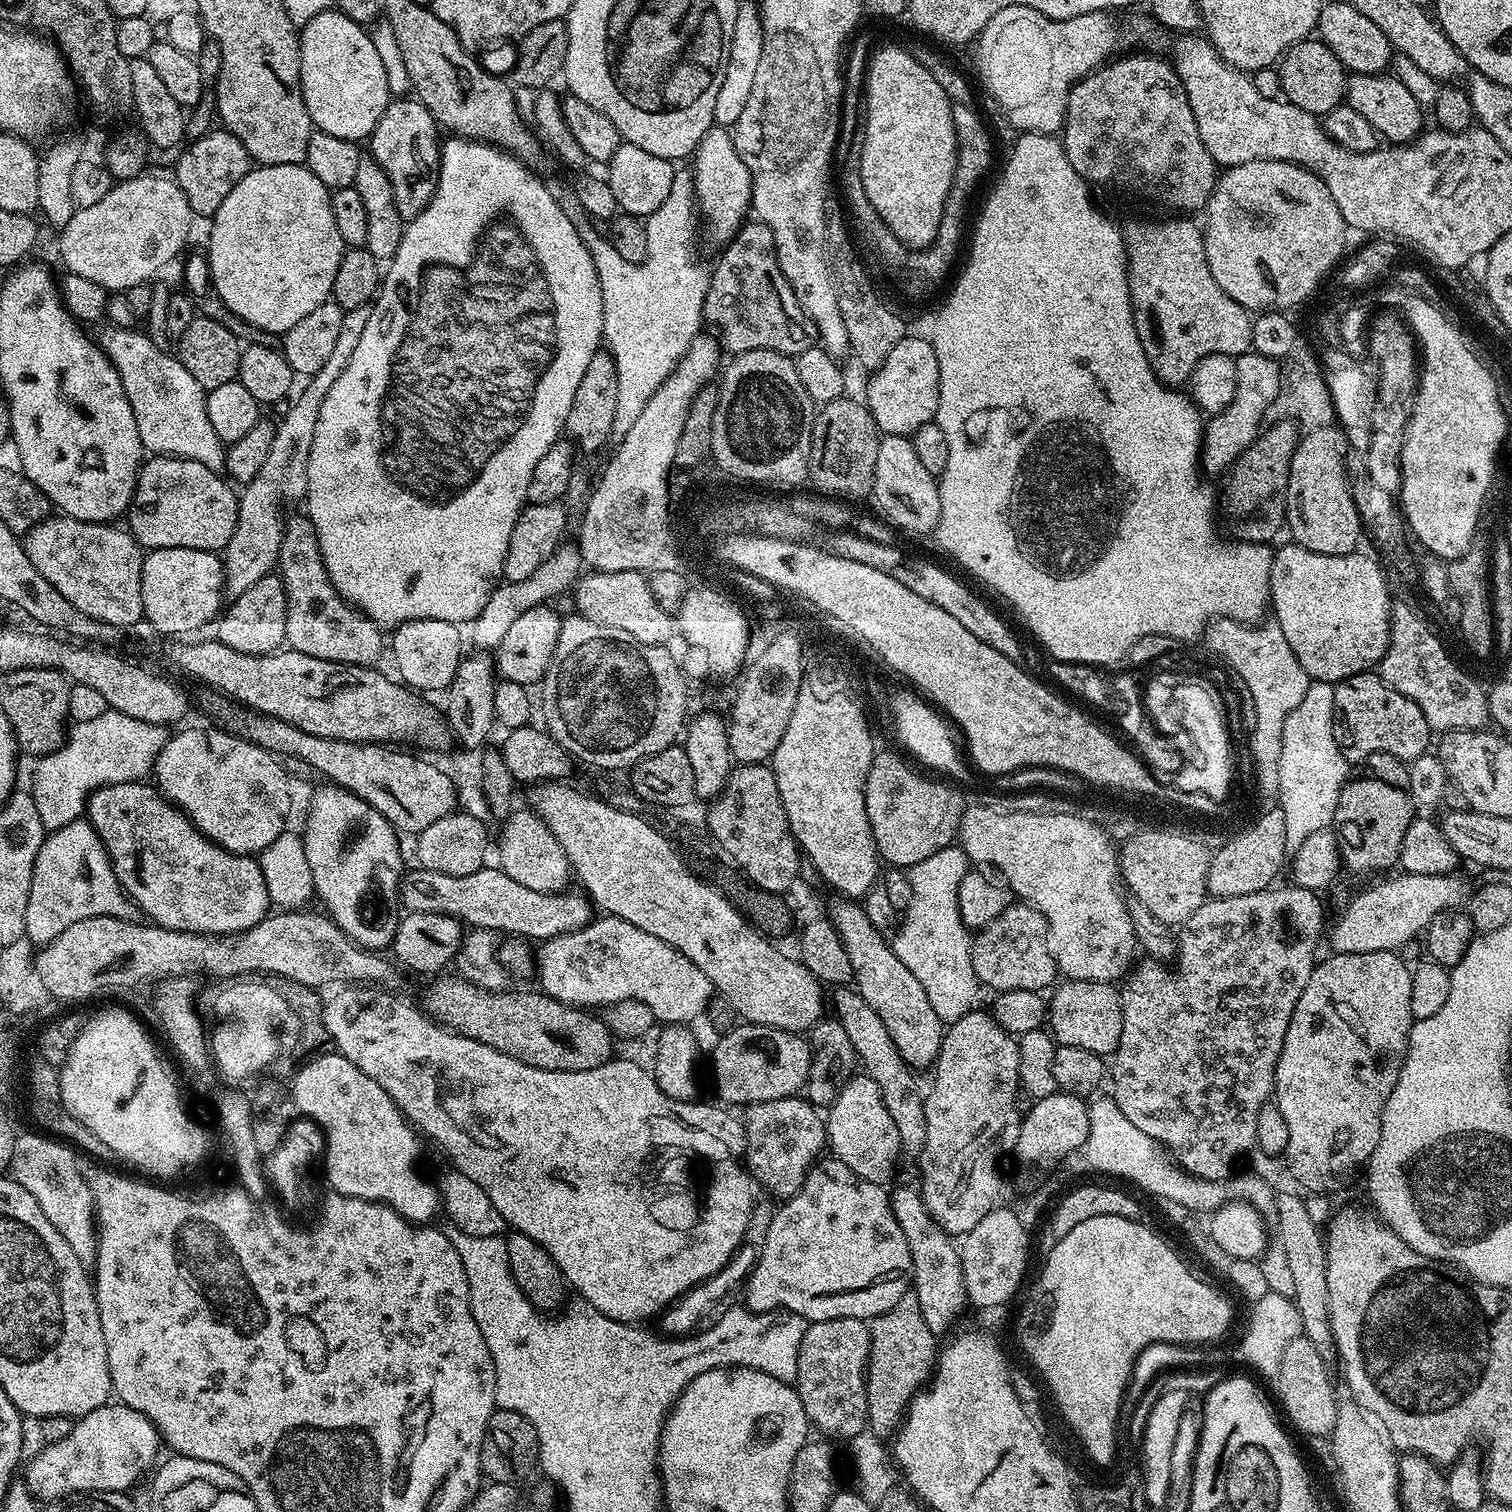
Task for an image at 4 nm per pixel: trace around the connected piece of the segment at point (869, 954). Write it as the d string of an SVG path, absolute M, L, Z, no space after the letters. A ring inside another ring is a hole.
M852 898L832 899L836 900L829 899L826 904L828 921L838 932L838 938L842 938L842 946L846 946L855 990L860 992L862 998L866 1000L866 1005L882 1018L882 1023L890 1032L894 1046L898 1048L898 1054L902 1056L909 1067L913 1070L931 1069L940 1053L946 1025L938 1018L938 1014L934 1014L934 1006L930 1006L930 998L926 998L926 990L922 990L922 982L918 982L918 978L914 978L914 974L910 974L910 970L906 970L906 965L902 962L902 958L898 958L898 954L886 939L885 933L878 931L874 922L870 922L870 918L866 918L863 903Z

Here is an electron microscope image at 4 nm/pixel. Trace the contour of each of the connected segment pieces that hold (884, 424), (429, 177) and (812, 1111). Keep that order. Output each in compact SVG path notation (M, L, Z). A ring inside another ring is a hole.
M908 334L889 352L880 368L871 373L867 382L866 405L873 422L883 435L911 438L923 424L936 419L940 371L931 339Z
M419 98L411 99L393 99L386 106L382 118L378 118L370 137L370 143L372 143L370 155L378 162L378 166L382 166L382 170L386 170L386 178L390 178L390 186L394 194L394 206L398 210L400 219L405 222L418 218L418 214L422 214L422 210L434 194L436 180L440 176L440 145L442 143L441 129L436 119L430 114L428 107Z
M799 1095L749 1104L743 1109L743 1112L744 1160L751 1179L759 1187L761 1184L770 1195L777 1196L777 1201L783 1202L788 1197L795 1196L797 1190L803 1186L804 1179L808 1177L808 1171L812 1169L812 1165L821 1159L823 1152L820 1151L825 1151L828 1138L825 1117L821 1113L820 1116L816 1113L819 1112L817 1105L808 1103L807 1099Z

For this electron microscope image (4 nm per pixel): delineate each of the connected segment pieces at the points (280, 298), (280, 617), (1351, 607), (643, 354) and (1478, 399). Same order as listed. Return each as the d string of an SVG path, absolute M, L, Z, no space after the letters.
M304 164L256 166L240 179L238 186L234 186L234 190L230 190L230 194L226 194L226 198L222 198L222 206L218 206L216 215L211 217L212 229L208 232L208 249L206 249L208 273L212 276L212 289L216 291L218 298L222 298L222 302L226 306L230 306L237 321L243 322L245 320L246 323L253 324L254 327L261 328L264 332L283 334L290 330L290 326L298 326L298 322L302 322L302 318L314 314L318 310L318 306L322 306L331 297L334 274L338 274L342 255L340 235L338 234L338 226L334 226L332 221L331 207L324 205L323 208L320 204L308 204L308 188L320 190L324 188L324 183L319 178L314 178L312 171Z
M269 574L262 577L260 581L250 586L245 593L235 597L231 602L233 604L229 606L228 613L226 613L226 608L215 625L215 628L217 627L214 632L215 639L234 650L251 656L264 656L267 652L277 651L285 643L284 631L288 617L288 599L284 581L279 575Z
M1287 543L1273 553L1270 606L1272 614L1275 614L1275 623L1309 679L1335 686L1354 674L1375 669L1386 654L1392 633L1394 597L1388 593L1388 584L1384 581L1385 569L1379 563L1376 565L1370 557L1363 556L1360 550L1345 556L1318 554L1298 543Z
M677 170L666 202L662 202L662 206L658 206L658 210L654 210L654 214L650 214L643 221L646 230L646 258L640 264L626 262L614 250L611 239L599 236L591 229L588 211L582 206L575 183L571 179L568 181L560 176L545 175L543 182L546 190L550 190L554 197L554 202L562 206L566 218L574 222L578 238L582 238L586 250L590 250L590 258L594 258L598 286L602 286L603 339L615 363L615 370L618 371L618 407L612 433L613 437L619 440L629 432L630 426L634 426L634 421L642 414L646 402L653 397L662 382L671 376L685 353L691 351L692 342L700 332L700 324L702 328L710 268L707 263L704 265L700 261L700 256L696 253L698 209L692 173L688 170Z
M1404 296L1398 300L1398 308L1408 312L1406 315L1406 324L1409 329L1418 326L1418 334L1416 342L1418 345L1419 355L1422 357L1422 367L1418 372L1418 387L1416 389L1416 399L1412 406L1412 415L1408 418L1408 431L1404 438L1404 449L1400 451L1400 502L1402 505L1402 515L1406 521L1407 527L1410 529L1411 535L1422 541L1435 556L1441 556L1442 559L1449 562L1457 560L1462 554L1464 545L1468 542L1468 536L1471 536L1472 524L1475 523L1476 511L1480 507L1481 496L1484 495L1484 489L1488 487L1489 473L1492 471L1492 458L1496 450L1497 441L1500 440L1501 428L1503 421L1500 417L1500 409L1496 407L1496 402L1501 395L1497 395L1493 391L1492 380L1488 379L1488 374L1484 372L1480 364L1469 356L1467 348L1464 348L1460 341L1460 337L1456 332L1452 332L1452 328L1448 328L1448 324L1444 324L1444 320L1440 320L1440 312L1434 310L1431 299L1420 296Z

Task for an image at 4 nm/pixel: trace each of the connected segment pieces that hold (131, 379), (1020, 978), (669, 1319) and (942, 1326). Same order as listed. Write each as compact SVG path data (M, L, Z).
M109 327L109 332L102 339L102 347L112 365L118 370L120 381L124 387L126 398L130 402L130 410L134 410L134 422L138 422L140 446L145 453L161 456L180 456L183 460L202 462L212 472L225 471L224 458L226 445L214 434L214 426L210 426L210 414L206 414L206 389L198 386L194 374L182 366L175 355L172 356L161 345L155 344L143 331L136 332L135 327Z
M1014 902L1002 910L994 922L975 933L972 961L974 974L980 979L981 985L985 989L996 988L997 993L1010 990L1043 993L1044 988L1051 989L1058 980L1056 960L1052 957L1052 945L1048 942L1046 918L1037 908L1023 902Z
M760 1201L753 1205L751 1216L747 1222L745 1232L745 1243L736 1249L735 1254L728 1260L723 1270L716 1272L709 1279L700 1284L689 1288L687 1292L679 1297L674 1303L661 1313L660 1319L661 1331L668 1336L689 1335L694 1331L708 1329L710 1325L731 1309L739 1299L743 1286L752 1272L759 1256L759 1248L766 1238L766 1232L769 1230L772 1221L773 1205Z
M895 1188L890 1199L894 1218L898 1218L898 1226L902 1226L902 1234L906 1234L906 1246L910 1246L912 1255L911 1287L918 1298L918 1306L922 1310L922 1318L926 1318L926 1326L937 1338L943 1332L953 1331L952 1323L969 1307L966 1286L962 1278L962 1262L957 1241L934 1222L926 1202L921 1199L917 1189Z

